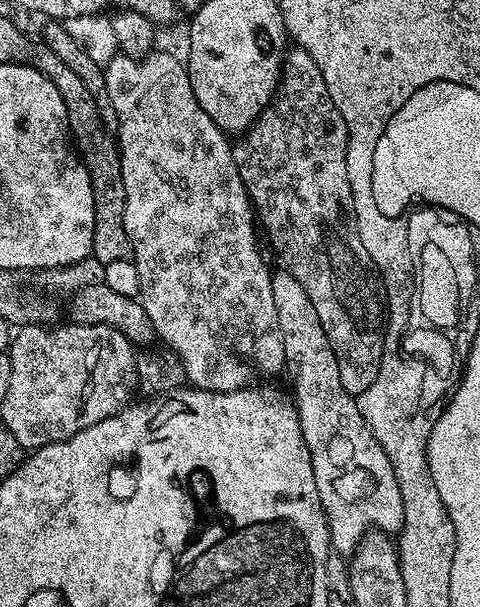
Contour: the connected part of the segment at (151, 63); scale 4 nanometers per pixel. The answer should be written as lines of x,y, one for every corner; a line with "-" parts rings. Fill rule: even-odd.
153,52
148,55
147,58
126,58
118,56
106,67
106,73
104,79
108,85
108,91
110,92
111,106
117,110
117,120
120,121
120,127
118,129
118,149
120,151
120,167
122,168
122,184
126,188
126,232
130,236
132,241
132,258
134,259
134,268
138,272
138,280
140,281
140,296
138,301
144,305
144,311
146,316
150,316
150,324
156,330
155,337
161,339
169,346
171,353
175,357
180,359
180,365
184,367
184,378
187,379
195,389
198,390
210,390
217,394
230,394
236,390
243,390
251,387
252,382
256,378
256,374
261,374
262,377
268,378
271,374
276,374
280,369
285,369
286,359
284,357
284,341
282,340
282,332
278,328
278,308
274,308
274,288
272,287
273,271
268,270
268,266
264,263
264,258
260,255
260,246
256,243
256,230
258,234
258,218
254,213
254,207
251,198
248,196
248,190
244,186
244,181
240,175
240,167
238,165
238,159
234,153
233,143
228,143
229,135
220,127
214,124
214,120
210,120
210,116
206,116
204,109
198,104
198,100
194,96
194,88
190,84
190,76
188,75
188,67
183,61
180,62
172,54
160,54
161,52

